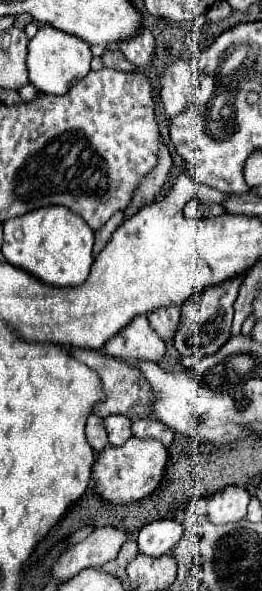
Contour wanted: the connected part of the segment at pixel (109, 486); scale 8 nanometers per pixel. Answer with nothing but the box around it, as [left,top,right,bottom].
[91,438,167,504]

